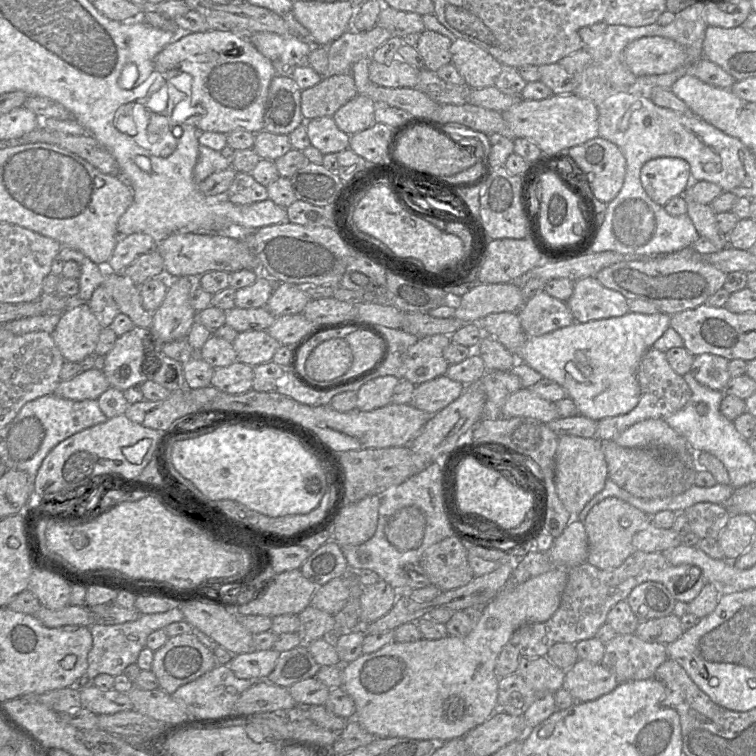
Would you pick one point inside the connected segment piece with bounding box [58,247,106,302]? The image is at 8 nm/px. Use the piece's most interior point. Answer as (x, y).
(92, 275)

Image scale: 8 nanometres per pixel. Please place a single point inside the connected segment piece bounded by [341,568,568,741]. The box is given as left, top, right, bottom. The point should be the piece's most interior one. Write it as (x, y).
(441, 689)

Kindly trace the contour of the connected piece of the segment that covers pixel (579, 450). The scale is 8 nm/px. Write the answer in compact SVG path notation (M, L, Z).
M562 436L555 456L555 482L559 499L577 518L585 505L603 490L608 479L608 467L602 450L602 441L597 438Z

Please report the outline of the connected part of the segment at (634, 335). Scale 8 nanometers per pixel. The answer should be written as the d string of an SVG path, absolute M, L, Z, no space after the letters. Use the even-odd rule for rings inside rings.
M628 312L619 317L577 323L539 336L528 337L520 350L520 362L524 362L543 378L561 385L576 405L579 415L595 421L624 415L633 410L641 395L638 383L638 367L648 350L670 327L671 316L666 313L640 314Z

